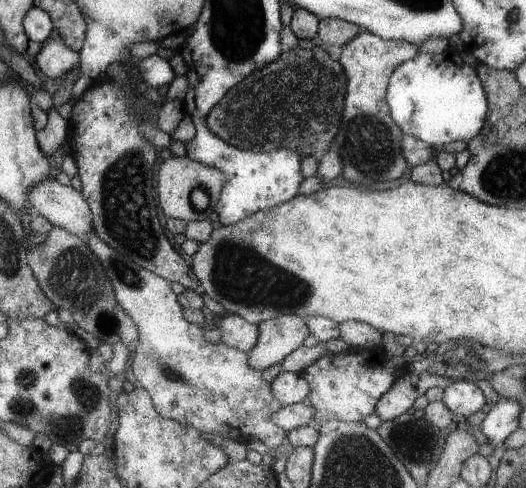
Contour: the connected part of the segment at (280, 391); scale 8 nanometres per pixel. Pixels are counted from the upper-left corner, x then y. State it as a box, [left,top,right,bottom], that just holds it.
[271,373,310,406]

